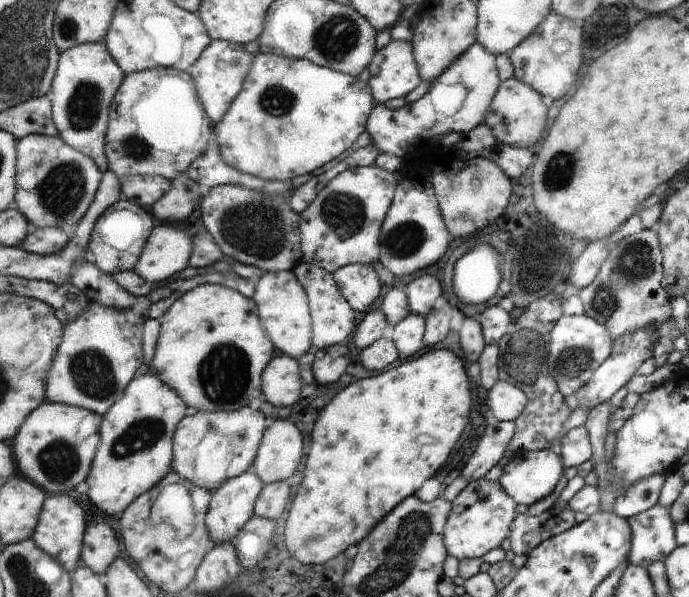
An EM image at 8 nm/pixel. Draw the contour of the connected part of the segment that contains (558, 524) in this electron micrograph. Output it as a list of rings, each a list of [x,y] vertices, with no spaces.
[[[553,506],[549,512],[539,514],[535,518],[529,518],[525,514],[519,514],[511,528],[511,548],[513,554],[529,554],[545,540],[569,530],[575,526],[573,510],[571,508],[557,508]]]

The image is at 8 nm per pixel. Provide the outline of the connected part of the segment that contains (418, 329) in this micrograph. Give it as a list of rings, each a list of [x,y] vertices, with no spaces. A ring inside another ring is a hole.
[[[411,314],[395,326],[393,340],[397,342],[397,348],[403,354],[403,358],[409,358],[427,350],[425,334],[427,334],[427,316]]]

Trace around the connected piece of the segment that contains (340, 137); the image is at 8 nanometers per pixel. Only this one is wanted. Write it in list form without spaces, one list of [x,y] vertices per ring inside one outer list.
[[[259,52],[253,58],[251,72],[245,80],[245,90],[241,90],[229,108],[229,114],[215,126],[215,130],[221,144],[221,154],[231,166],[263,180],[289,182],[297,176],[315,172],[349,150],[367,130],[375,108],[377,98],[373,98],[373,86],[369,82],[361,82],[355,76],[331,68],[321,68],[309,60],[293,60]]]

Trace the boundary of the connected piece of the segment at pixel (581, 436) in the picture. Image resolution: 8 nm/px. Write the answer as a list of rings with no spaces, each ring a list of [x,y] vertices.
[[[585,426],[571,428],[561,438],[561,458],[563,458],[565,468],[569,466],[577,468],[585,460],[591,460],[591,456],[593,456],[593,446],[591,446],[591,438]]]

